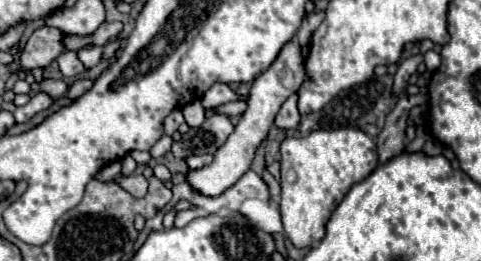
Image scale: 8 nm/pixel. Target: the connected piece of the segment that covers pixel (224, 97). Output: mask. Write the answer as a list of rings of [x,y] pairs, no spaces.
[[[215,83],[209,91],[205,91],[205,95],[201,97],[201,103],[205,109],[215,109],[223,103],[229,103],[229,101],[237,101],[237,99],[247,99],[247,97],[241,97],[237,95],[235,91],[229,89],[229,85],[225,83]]]

